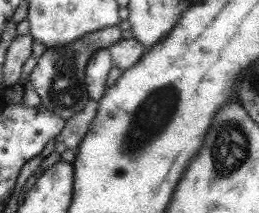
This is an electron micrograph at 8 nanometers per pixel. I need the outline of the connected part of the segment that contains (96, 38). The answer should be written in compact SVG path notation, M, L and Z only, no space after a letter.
M107 27L101 31L90 32L83 39L76 40L71 44L47 48L37 59L32 73L30 74L29 86L40 96L41 106L45 107L50 114L58 115L65 121L73 118L81 112L90 101L86 89L85 70L89 59L103 48L111 48L122 39L121 27Z

